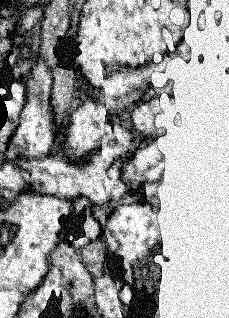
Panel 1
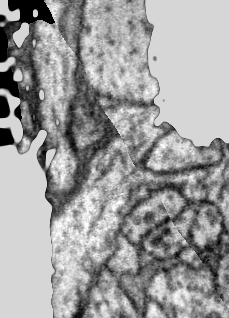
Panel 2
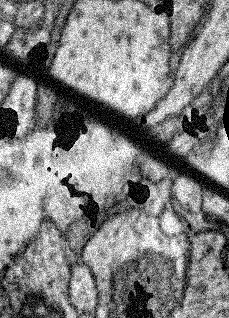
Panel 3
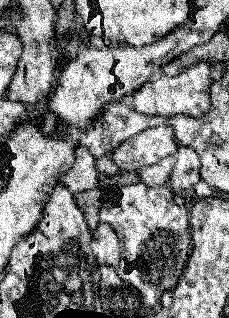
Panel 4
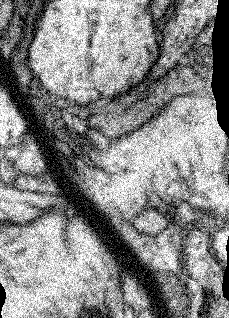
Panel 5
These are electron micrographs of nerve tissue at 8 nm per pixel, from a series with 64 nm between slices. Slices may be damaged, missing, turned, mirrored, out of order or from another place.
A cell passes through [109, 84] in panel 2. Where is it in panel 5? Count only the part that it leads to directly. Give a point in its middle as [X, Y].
[95, 40]

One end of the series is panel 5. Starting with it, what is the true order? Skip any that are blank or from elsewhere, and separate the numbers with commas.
5, 3, 1, 4, 2

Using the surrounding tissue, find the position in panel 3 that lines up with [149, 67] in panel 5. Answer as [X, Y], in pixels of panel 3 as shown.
[162, 100]

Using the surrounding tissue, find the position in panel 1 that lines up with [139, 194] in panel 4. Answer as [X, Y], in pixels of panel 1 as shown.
[139, 214]

